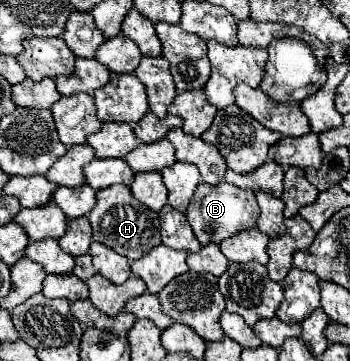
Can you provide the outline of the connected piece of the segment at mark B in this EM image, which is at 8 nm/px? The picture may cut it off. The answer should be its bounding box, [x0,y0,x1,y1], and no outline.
[187,183,259,247]

